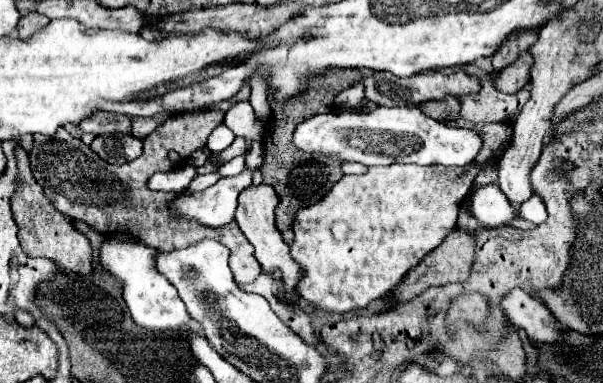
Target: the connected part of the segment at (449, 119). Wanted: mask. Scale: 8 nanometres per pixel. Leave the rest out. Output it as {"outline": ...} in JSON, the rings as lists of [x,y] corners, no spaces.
{"outline":[[[447,97],[447,101],[433,101],[433,103],[427,101],[427,105],[419,105],[419,109],[429,117],[445,123],[455,123],[461,117],[459,115],[461,103],[457,97]]]}

